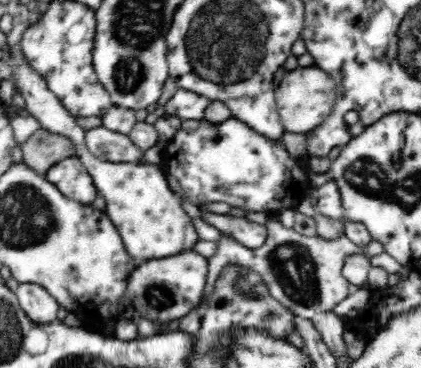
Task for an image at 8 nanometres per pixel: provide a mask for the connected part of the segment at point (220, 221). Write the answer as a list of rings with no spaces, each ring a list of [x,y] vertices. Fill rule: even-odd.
[[[203,212],[206,222],[216,226],[221,234],[233,236],[242,246],[249,249],[260,248],[267,239],[267,226],[256,222],[249,222],[244,217],[234,217],[229,214],[214,214]]]

